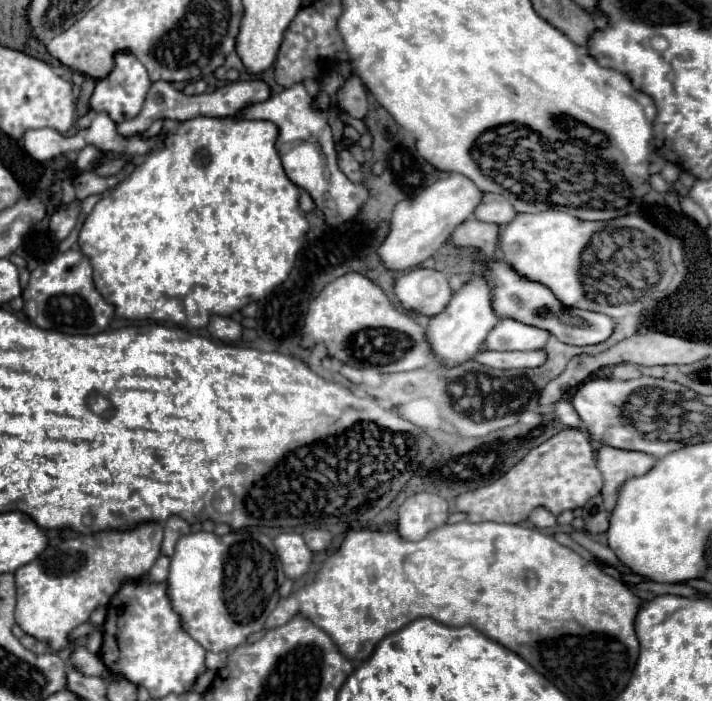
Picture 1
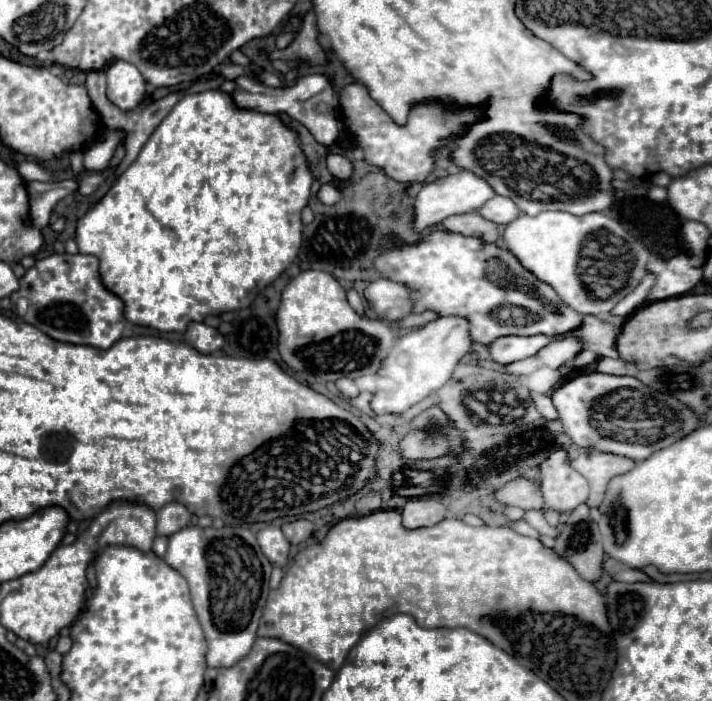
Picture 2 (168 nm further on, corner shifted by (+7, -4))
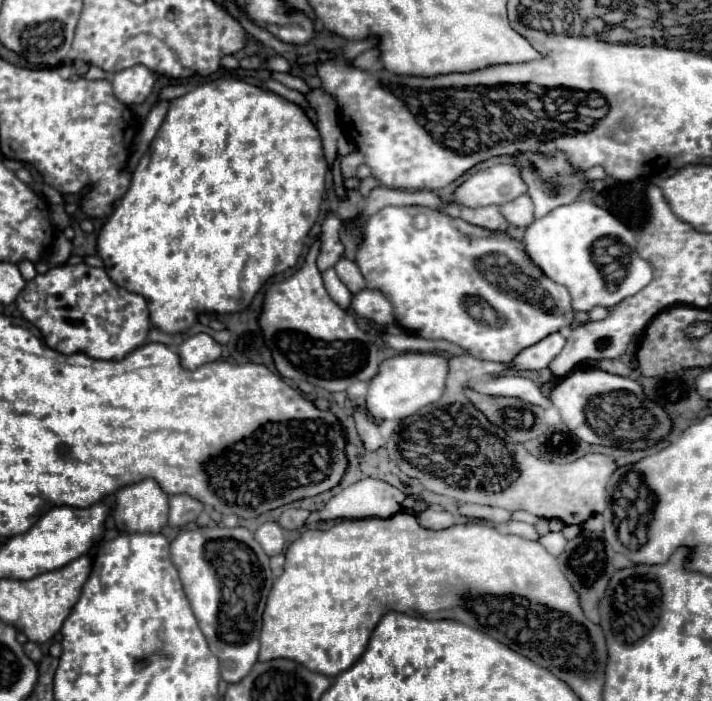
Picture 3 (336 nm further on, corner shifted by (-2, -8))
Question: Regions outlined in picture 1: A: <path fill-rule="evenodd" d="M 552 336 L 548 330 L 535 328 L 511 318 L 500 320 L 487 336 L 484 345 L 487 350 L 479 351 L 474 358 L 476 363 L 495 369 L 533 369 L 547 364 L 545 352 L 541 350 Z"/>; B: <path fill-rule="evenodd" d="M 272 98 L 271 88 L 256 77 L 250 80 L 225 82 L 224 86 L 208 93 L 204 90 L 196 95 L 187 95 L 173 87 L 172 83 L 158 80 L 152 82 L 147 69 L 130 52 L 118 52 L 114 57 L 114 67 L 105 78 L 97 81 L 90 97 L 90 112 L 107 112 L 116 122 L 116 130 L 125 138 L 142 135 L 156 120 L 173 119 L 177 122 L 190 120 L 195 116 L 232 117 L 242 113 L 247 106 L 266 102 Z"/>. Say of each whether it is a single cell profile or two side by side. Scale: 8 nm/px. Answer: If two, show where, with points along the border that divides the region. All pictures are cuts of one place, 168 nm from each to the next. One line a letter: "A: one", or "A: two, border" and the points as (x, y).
A: two, border (540, 349), (513, 350), (487, 350)
B: two, border (152, 82), (145, 94), (142, 108), (133, 117), (116, 124)

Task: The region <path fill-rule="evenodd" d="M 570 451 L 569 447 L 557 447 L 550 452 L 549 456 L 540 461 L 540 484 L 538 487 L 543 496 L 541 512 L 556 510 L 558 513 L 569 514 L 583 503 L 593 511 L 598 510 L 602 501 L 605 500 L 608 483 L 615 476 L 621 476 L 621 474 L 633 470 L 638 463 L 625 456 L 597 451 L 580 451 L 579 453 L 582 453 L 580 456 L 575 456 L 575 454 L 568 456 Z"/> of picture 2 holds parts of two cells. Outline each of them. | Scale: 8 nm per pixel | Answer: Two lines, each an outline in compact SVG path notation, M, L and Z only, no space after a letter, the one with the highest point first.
M557 447L539 464L540 484L543 496L541 512L556 510L558 513L572 513L577 506L586 503L590 487L588 479L572 467L569 447Z
M580 451L580 456L572 456L571 463L575 470L579 470L588 479L590 492L586 505L593 511L598 510L604 501L608 483L629 470L633 470L637 461L617 454L597 451Z

